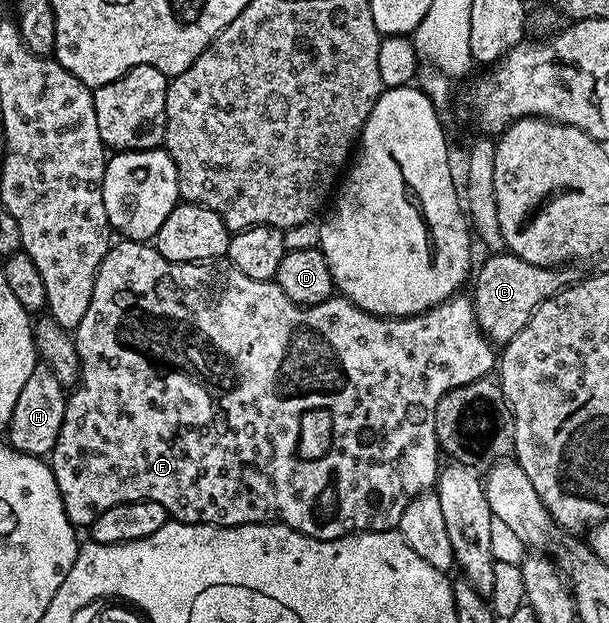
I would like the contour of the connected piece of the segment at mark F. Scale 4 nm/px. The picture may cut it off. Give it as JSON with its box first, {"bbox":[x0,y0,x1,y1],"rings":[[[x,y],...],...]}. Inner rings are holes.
{"bbox":[49,239,497,541],"rings":[[[126,239],[116,240],[107,250],[105,259],[97,271],[97,279],[93,283],[93,299],[89,299],[89,311],[85,311],[85,319],[81,319],[81,323],[73,330],[73,338],[79,356],[79,381],[77,386],[70,390],[65,407],[65,419],[61,423],[61,435],[57,435],[57,443],[49,454],[49,464],[53,471],[53,479],[57,479],[57,487],[61,491],[61,503],[65,507],[65,515],[76,527],[82,527],[82,525],[90,527],[109,507],[117,507],[121,503],[133,503],[134,501],[152,501],[161,503],[161,507],[165,507],[168,518],[184,521],[190,525],[278,523],[322,541],[348,537],[350,533],[376,533],[386,529],[395,529],[405,507],[409,507],[409,503],[417,494],[428,492],[439,477],[441,450],[439,437],[435,433],[437,403],[441,403],[441,399],[449,391],[488,376],[497,365],[496,350],[493,348],[492,342],[488,341],[486,335],[481,331],[475,318],[475,302],[470,296],[463,296],[453,296],[448,301],[442,301],[437,307],[427,309],[412,317],[374,317],[342,295],[332,295],[327,301],[316,305],[298,305],[293,303],[293,299],[289,299],[289,295],[285,295],[285,291],[281,291],[281,287],[275,284],[274,280],[249,279],[249,275],[241,275],[241,271],[237,271],[237,267],[233,267],[230,263],[200,263],[198,261],[177,263],[161,256],[154,244]]]}

